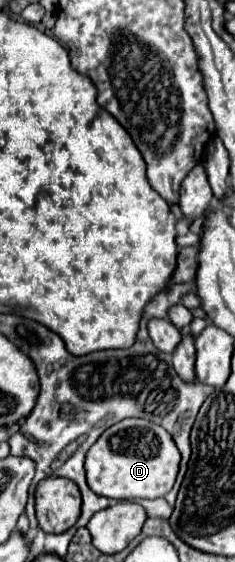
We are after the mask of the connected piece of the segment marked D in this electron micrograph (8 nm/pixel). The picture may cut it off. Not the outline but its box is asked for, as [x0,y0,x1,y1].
[86,417,180,499]

